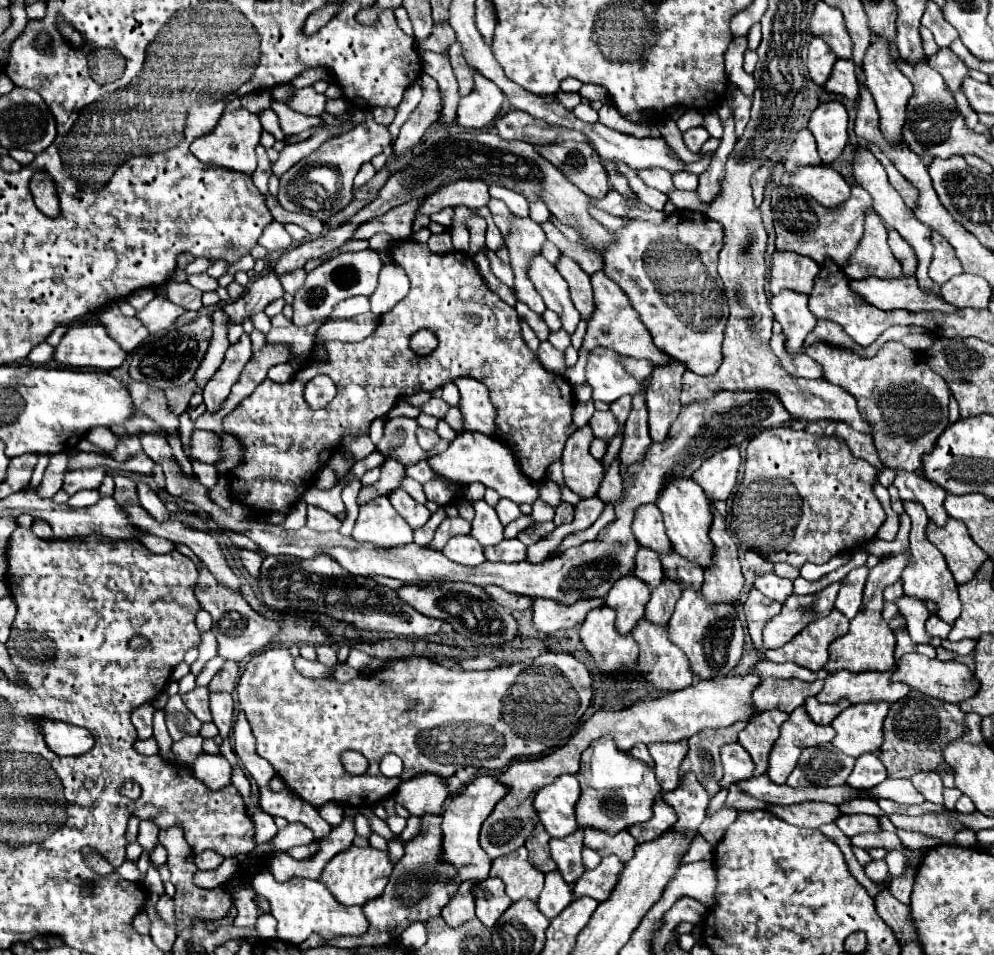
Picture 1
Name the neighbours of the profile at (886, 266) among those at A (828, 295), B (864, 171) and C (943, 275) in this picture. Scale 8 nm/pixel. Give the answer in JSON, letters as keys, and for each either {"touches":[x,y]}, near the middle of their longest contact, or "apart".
{"A":{"touches":[846,273]},"B":{"touches":[880,217]},"C":"apart"}

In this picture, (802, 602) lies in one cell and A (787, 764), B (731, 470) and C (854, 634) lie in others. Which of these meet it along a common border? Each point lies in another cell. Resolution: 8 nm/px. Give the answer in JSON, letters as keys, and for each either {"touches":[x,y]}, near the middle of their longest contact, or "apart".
{"A":"apart","B":"apart","C":"apart"}

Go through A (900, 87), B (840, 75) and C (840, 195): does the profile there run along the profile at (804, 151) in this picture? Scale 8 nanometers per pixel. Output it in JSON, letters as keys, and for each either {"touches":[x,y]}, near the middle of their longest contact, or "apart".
{"A":"apart","B":"apart","C":{"touches":[805,165]}}

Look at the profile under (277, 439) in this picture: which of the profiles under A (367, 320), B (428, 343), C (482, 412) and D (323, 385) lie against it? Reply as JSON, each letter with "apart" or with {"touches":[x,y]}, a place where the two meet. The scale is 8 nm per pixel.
{"A":{"touches":[353,341]},"B":{"touches":[427,354]},"C":{"touches":[488,396]},"D":{"touches":[331,398]}}

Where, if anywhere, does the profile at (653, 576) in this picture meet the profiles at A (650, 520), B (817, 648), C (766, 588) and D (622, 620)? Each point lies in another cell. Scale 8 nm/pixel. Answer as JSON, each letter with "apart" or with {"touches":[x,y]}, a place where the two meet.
{"A":{"touches":[651,549]},"B":"apart","C":"apart","D":{"touches":[643,581]}}

